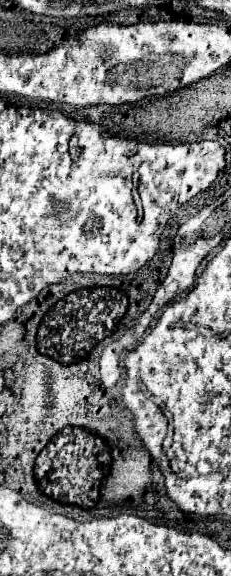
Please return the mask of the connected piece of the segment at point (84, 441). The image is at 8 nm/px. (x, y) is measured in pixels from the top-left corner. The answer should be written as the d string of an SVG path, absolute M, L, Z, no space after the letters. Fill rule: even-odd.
M67 426L53 436L53 440L43 448L35 462L35 480L43 494L51 496L63 504L75 504L81 508L93 508L101 496L101 480L107 476L107 468L101 464L111 462L109 442L87 428Z

